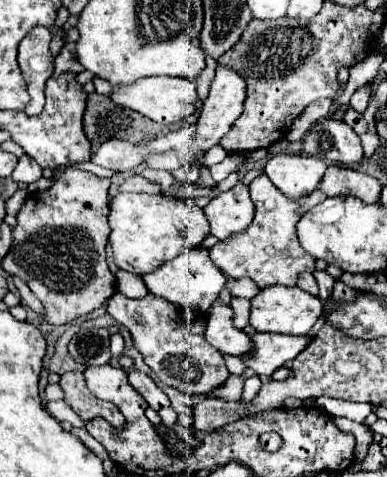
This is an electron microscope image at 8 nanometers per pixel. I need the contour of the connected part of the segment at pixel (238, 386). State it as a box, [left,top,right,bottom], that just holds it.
[209,376,244,400]

